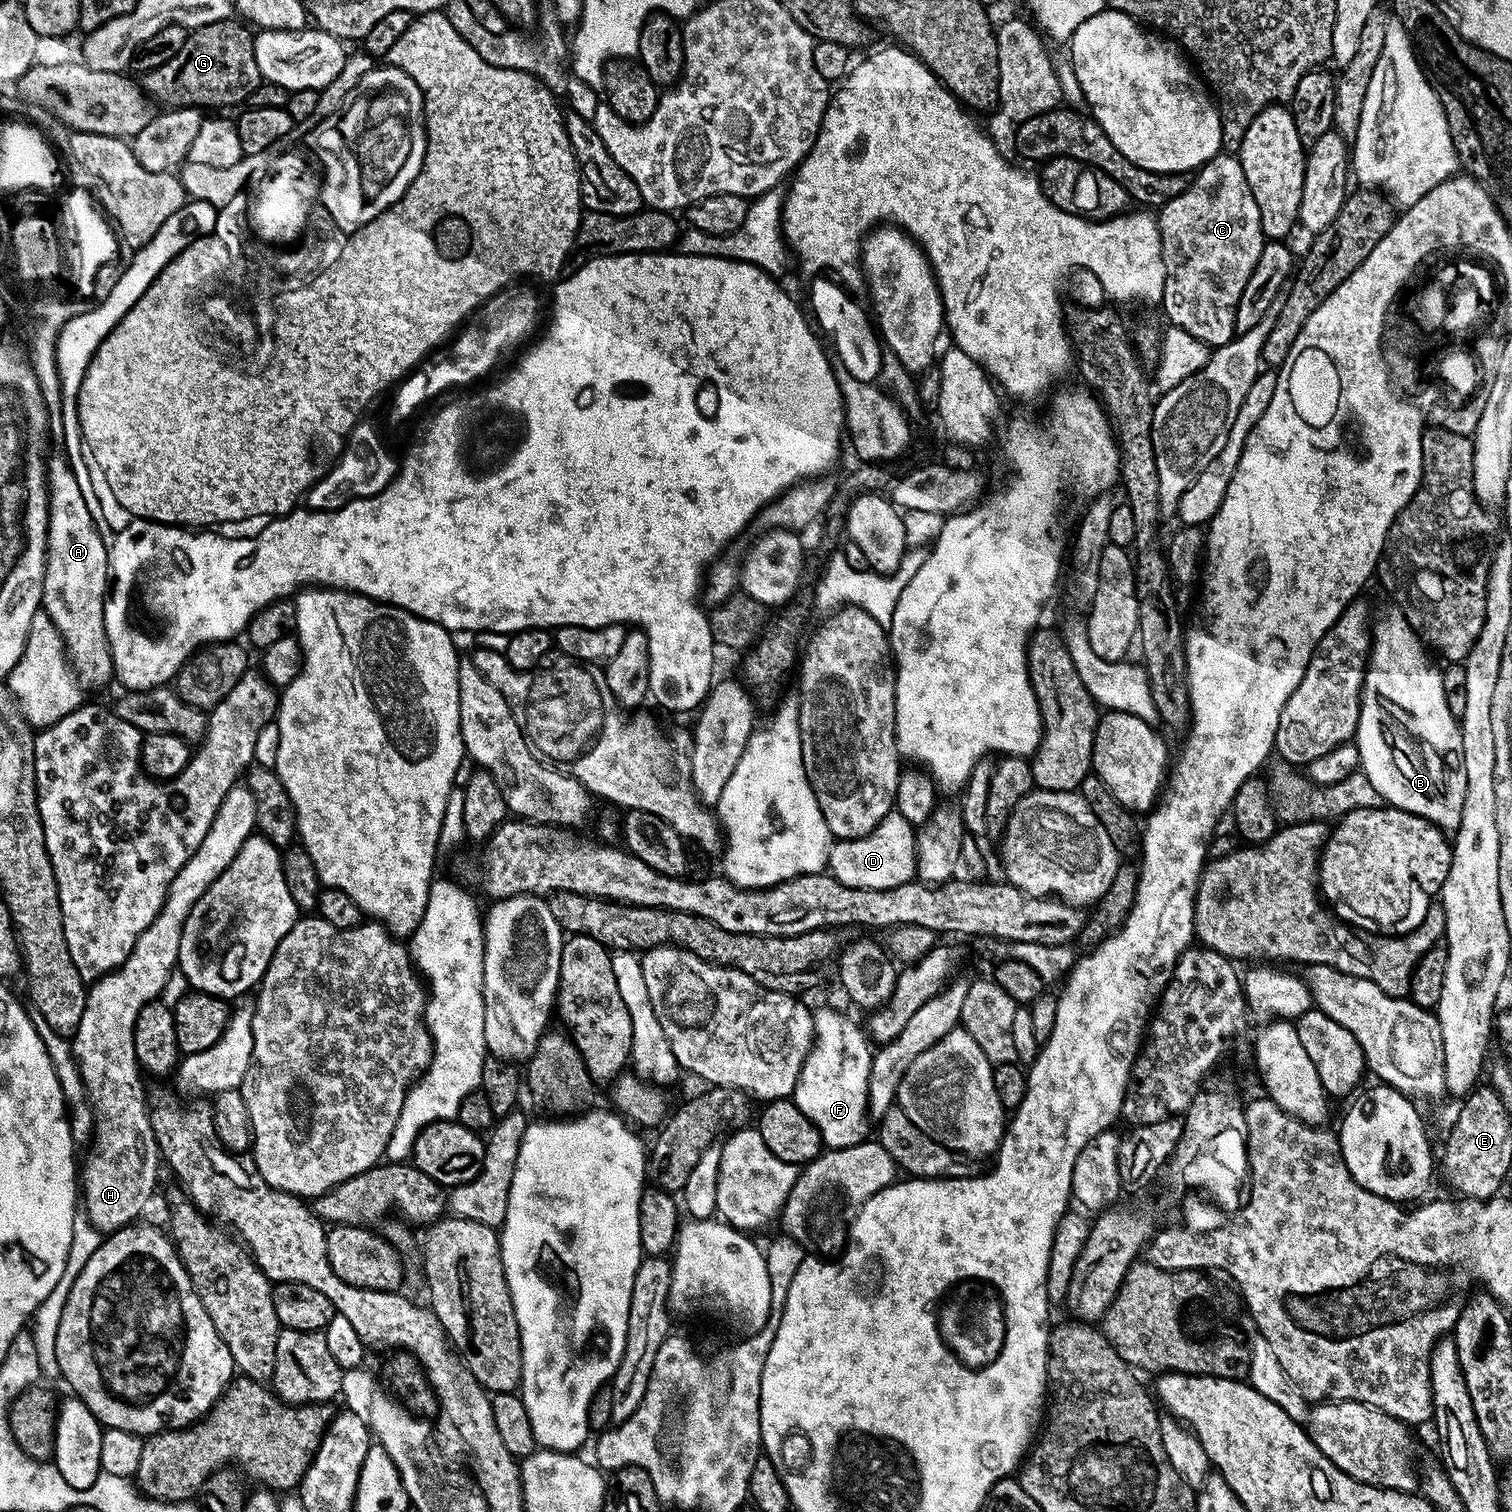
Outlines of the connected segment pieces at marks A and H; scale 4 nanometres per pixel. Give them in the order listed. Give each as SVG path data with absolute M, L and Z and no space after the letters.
M49 455L48 470L48 557L40 595L42 611L54 622L64 639L64 651L72 671L85 685L100 688L112 684L112 651L108 649L104 625L104 600L110 583L110 548L103 540L96 519L82 498L76 472L67 455Z
M237 786L226 794L214 822L210 822L210 830L206 838L194 850L194 854L178 870L178 874L170 882L168 897L159 914L154 918L145 932L136 940L134 950L130 958L121 968L115 968L107 976L100 977L88 988L86 1006L82 1014L82 1022L78 1022L71 1041L72 1053L78 1062L78 1070L82 1074L82 1082L86 1082L88 1101L92 1103L94 1113L94 1130L92 1139L87 1145L88 1157L82 1160L82 1212L87 1216L89 1224L93 1224L101 1234L111 1234L141 1219L144 1207L156 1188L156 1171L162 1168L162 1153L159 1144L156 1143L156 1135L150 1126L149 1101L144 1101L144 1084L140 1081L142 1069L135 1056L134 1028L138 1019L139 1011L144 1004L157 999L160 992L166 986L169 972L177 967L180 959L180 943L182 942L182 930L186 926L186 918L190 910L206 894L213 882L215 882L234 862L234 858L249 836L253 835L256 828L256 803L254 794L246 786Z

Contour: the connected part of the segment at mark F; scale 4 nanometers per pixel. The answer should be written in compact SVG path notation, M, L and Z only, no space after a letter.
M817 1007L814 1019L816 1039L796 1082L794 1093L796 1105L820 1131L825 1149L861 1144L870 1136L868 1083L874 1055L873 1045L866 1039L865 1029L861 1025L859 1028L850 1017L843 1016L832 1008Z

